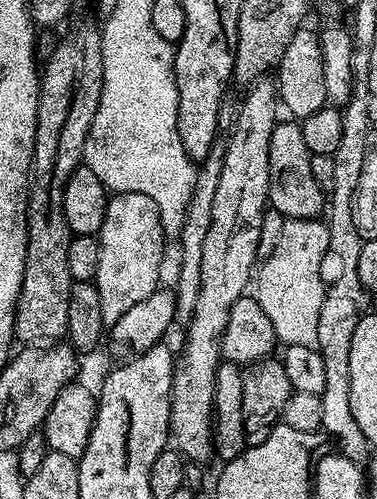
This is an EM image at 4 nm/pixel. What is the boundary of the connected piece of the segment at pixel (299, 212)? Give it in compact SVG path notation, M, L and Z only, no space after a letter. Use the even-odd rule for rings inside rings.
M284 121L277 122L274 133L270 133L270 169L268 170L268 203L274 210L280 214L280 217L284 219L315 219L317 217L323 216L326 211L326 192L324 192L318 185L318 181L314 181L314 173L310 169L310 161L312 160L312 155L306 149L306 141L302 138L302 133L300 132L300 123L296 121L288 121L292 123L284 123Z

